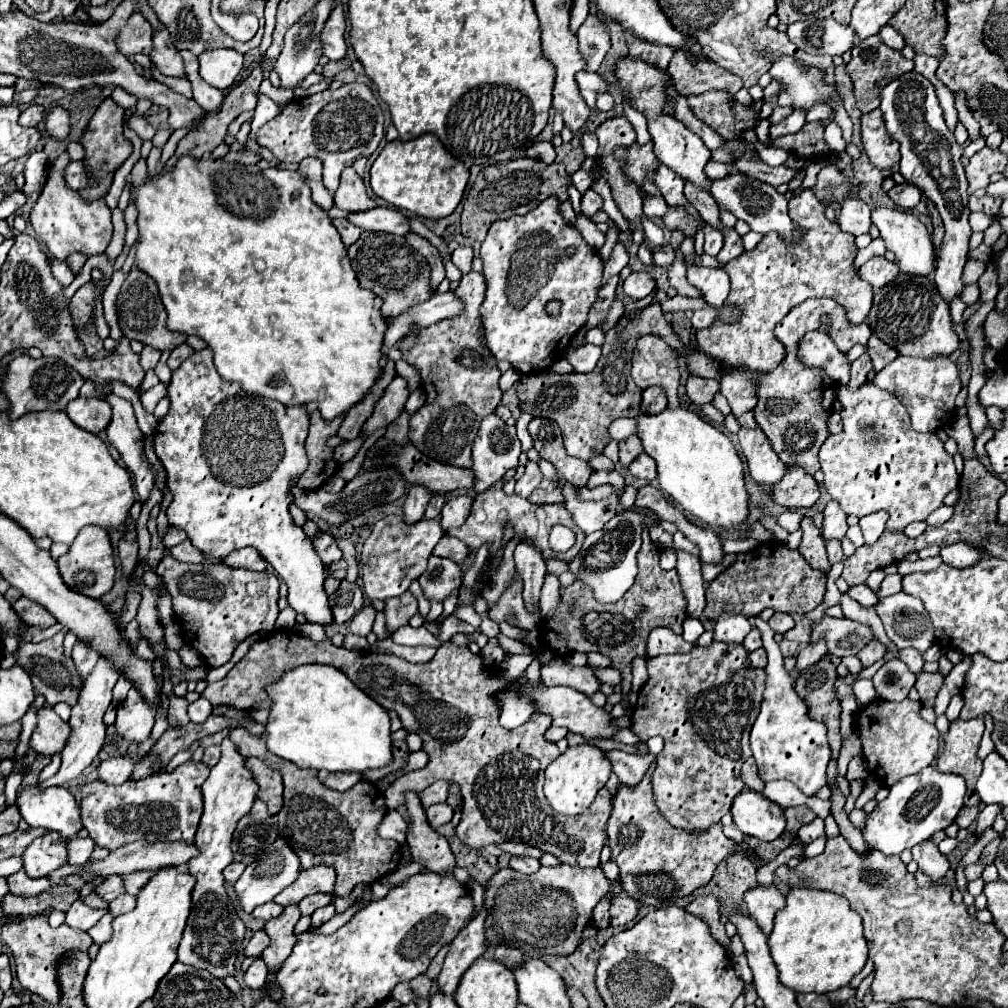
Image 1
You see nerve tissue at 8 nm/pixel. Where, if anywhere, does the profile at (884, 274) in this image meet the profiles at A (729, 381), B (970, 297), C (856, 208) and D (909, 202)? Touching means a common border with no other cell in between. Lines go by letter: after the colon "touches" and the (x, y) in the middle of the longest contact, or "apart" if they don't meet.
A: touches (865, 280)
B: apart
C: apart
D: apart

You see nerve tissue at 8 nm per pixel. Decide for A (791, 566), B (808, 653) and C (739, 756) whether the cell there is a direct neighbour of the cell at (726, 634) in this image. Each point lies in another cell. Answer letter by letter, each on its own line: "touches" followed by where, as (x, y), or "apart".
A: touches (732, 612)
B: apart
C: touches (727, 641)

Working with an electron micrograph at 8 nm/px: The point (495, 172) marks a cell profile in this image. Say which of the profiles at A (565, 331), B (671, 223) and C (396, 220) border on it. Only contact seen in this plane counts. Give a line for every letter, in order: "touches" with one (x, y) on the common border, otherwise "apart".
A: touches (519, 214)
B: apart
C: apart

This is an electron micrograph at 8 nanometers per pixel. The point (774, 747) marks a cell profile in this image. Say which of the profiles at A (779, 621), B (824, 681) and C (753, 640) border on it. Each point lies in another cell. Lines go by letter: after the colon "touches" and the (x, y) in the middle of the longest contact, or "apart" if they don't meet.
A: touches (771, 627)
B: touches (812, 717)
C: touches (760, 636)

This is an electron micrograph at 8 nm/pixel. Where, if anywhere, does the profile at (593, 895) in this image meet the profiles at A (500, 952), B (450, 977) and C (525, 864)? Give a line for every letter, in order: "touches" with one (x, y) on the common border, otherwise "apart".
A: touches (512, 947)
B: touches (484, 924)
C: touches (524, 873)

